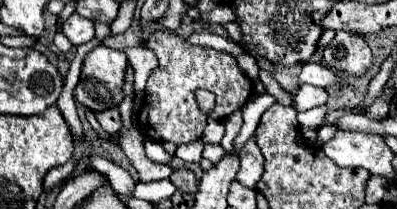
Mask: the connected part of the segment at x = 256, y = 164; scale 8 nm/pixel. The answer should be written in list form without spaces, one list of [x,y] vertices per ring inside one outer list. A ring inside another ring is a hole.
[[[253,138],[245,144],[239,158],[241,158],[241,170],[237,174],[237,180],[249,188],[255,188],[255,184],[261,180],[261,176],[265,172],[265,164],[263,164],[265,160]]]

